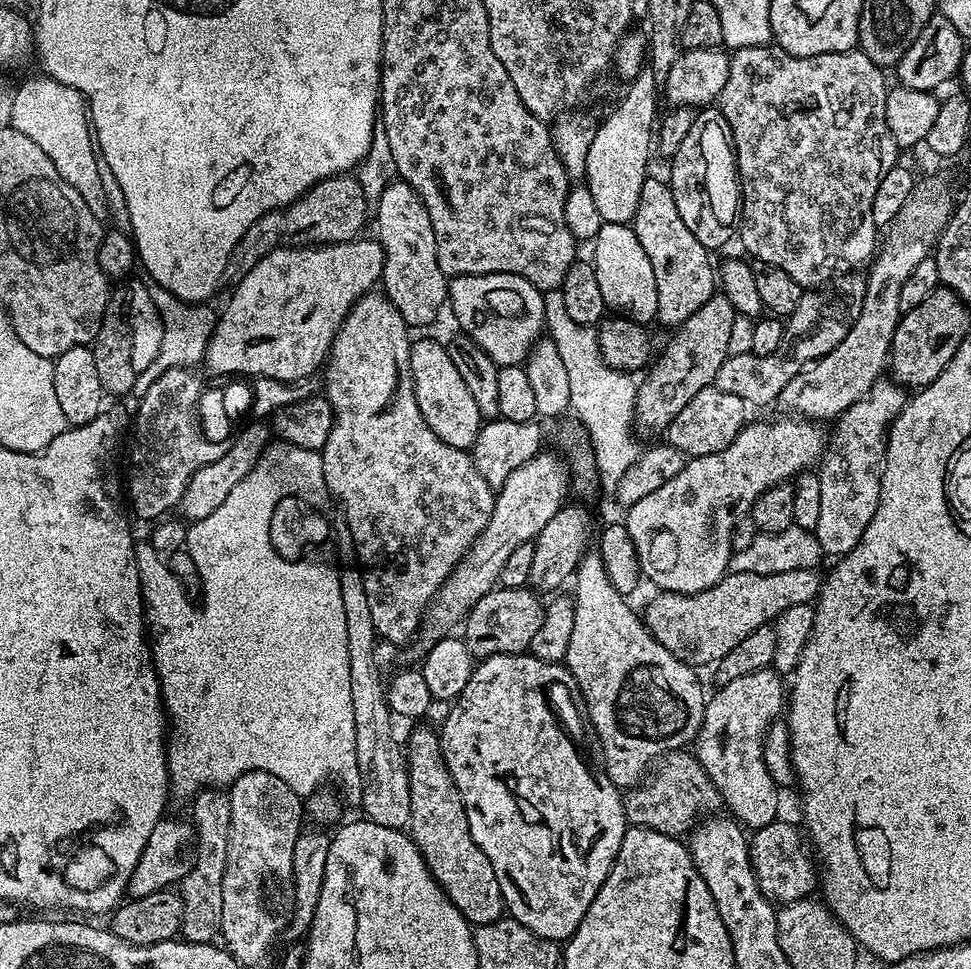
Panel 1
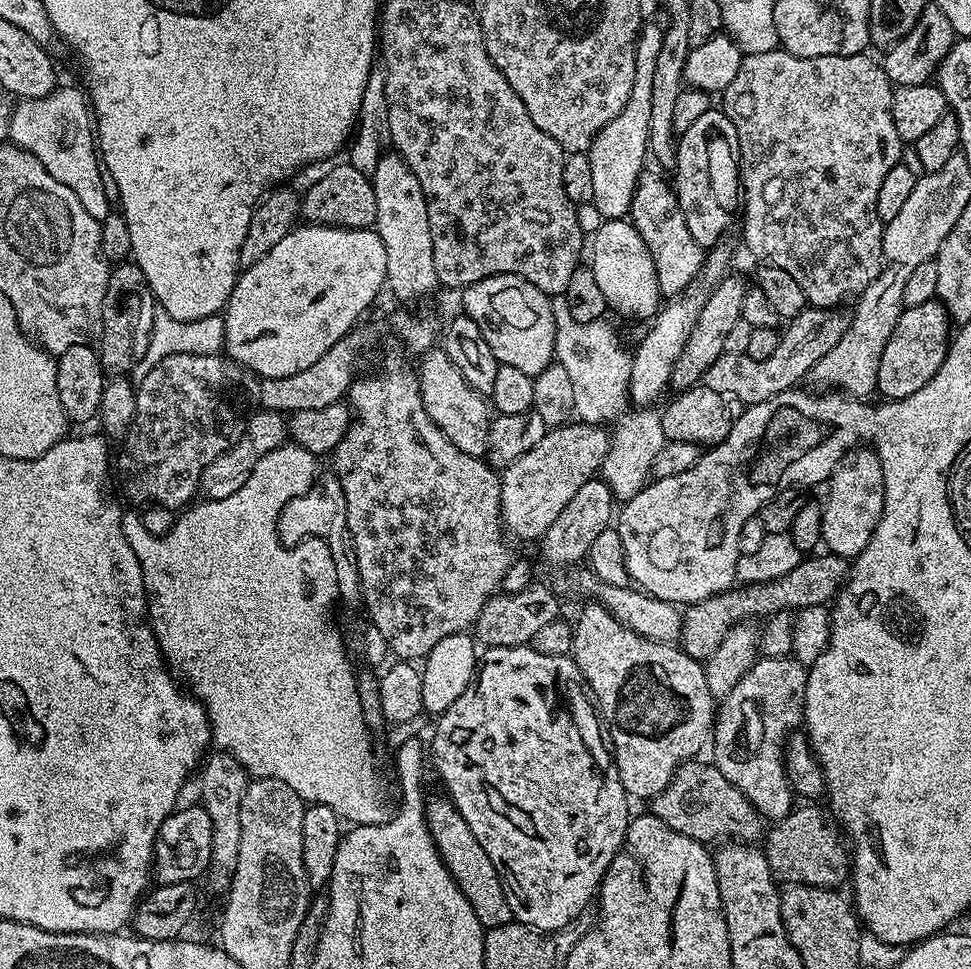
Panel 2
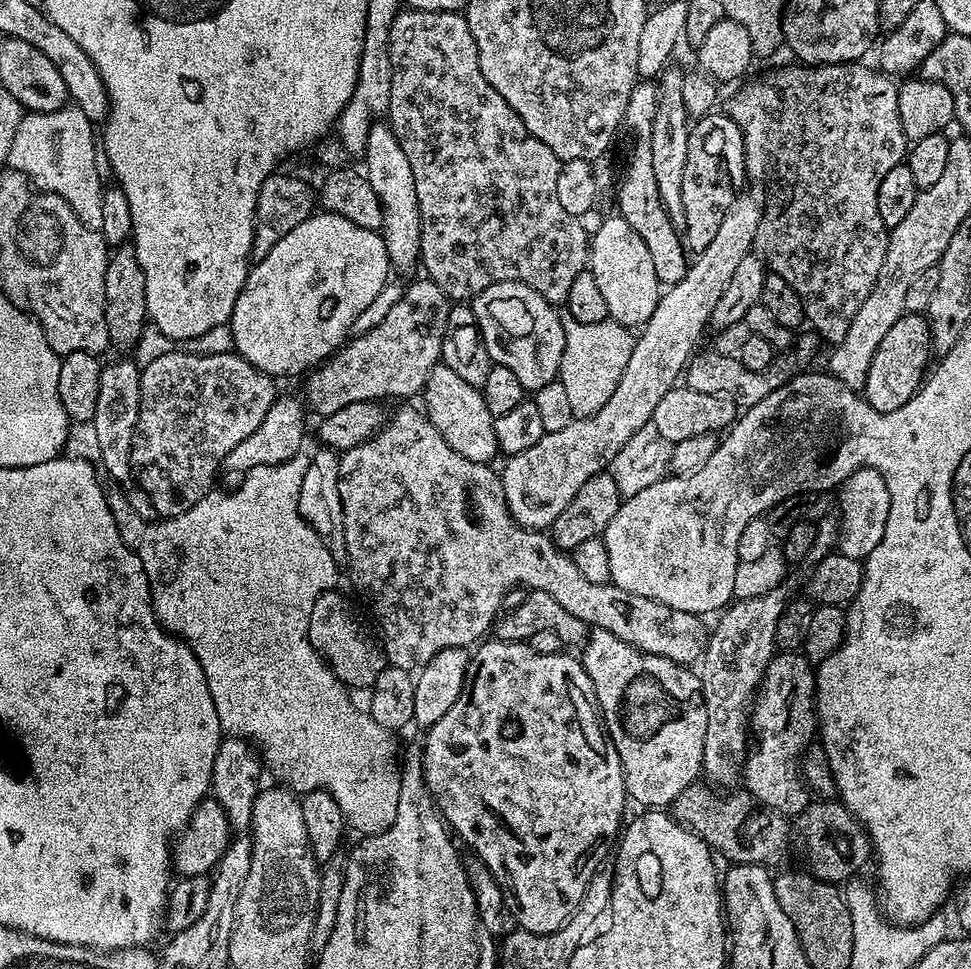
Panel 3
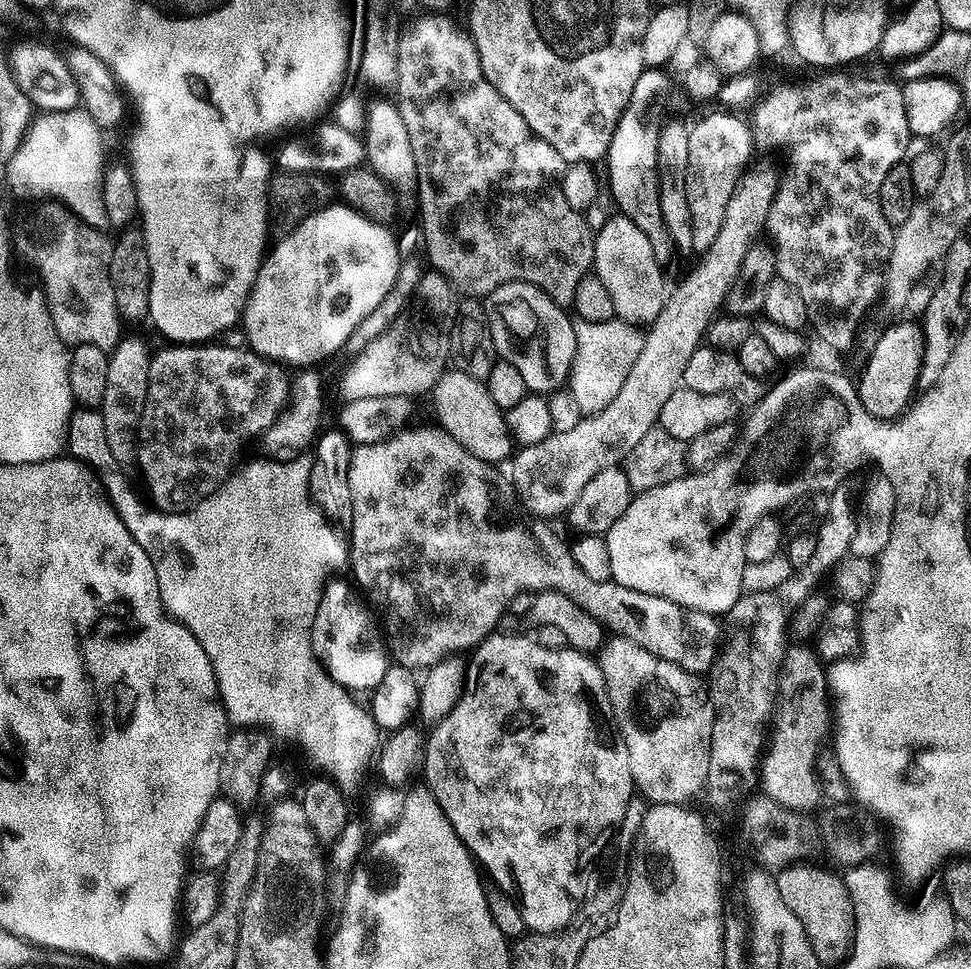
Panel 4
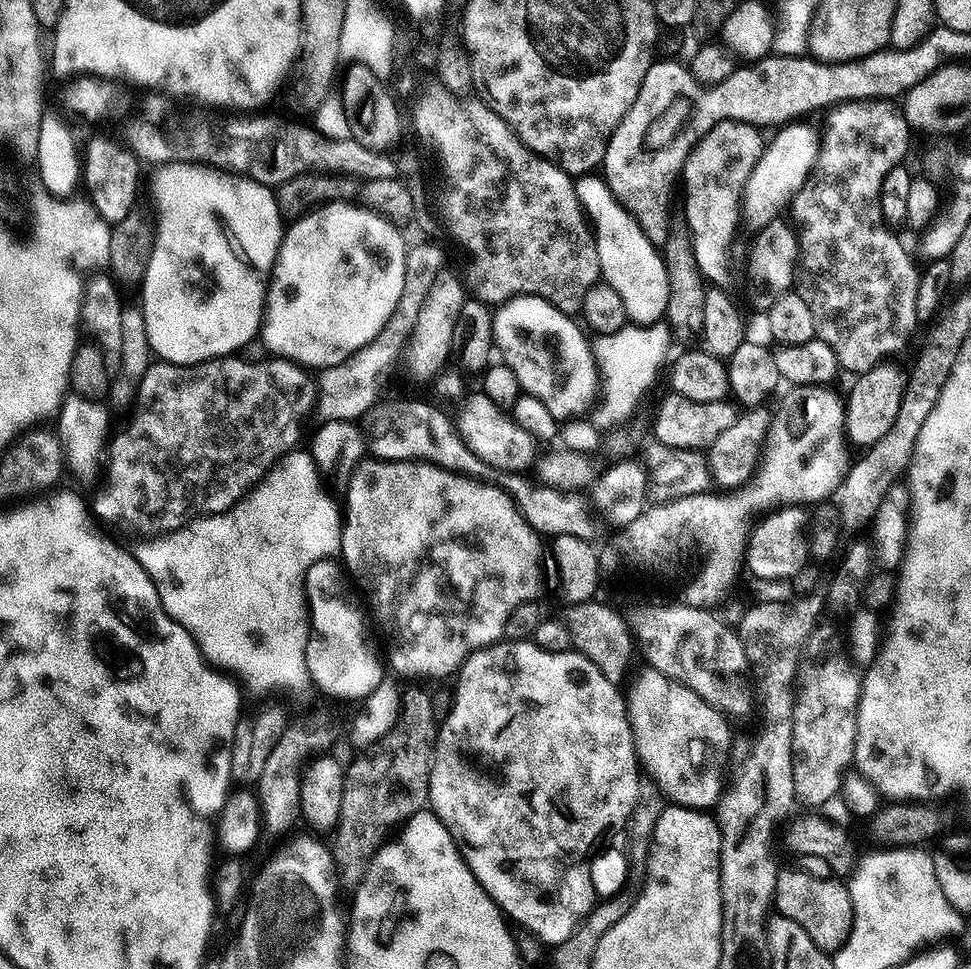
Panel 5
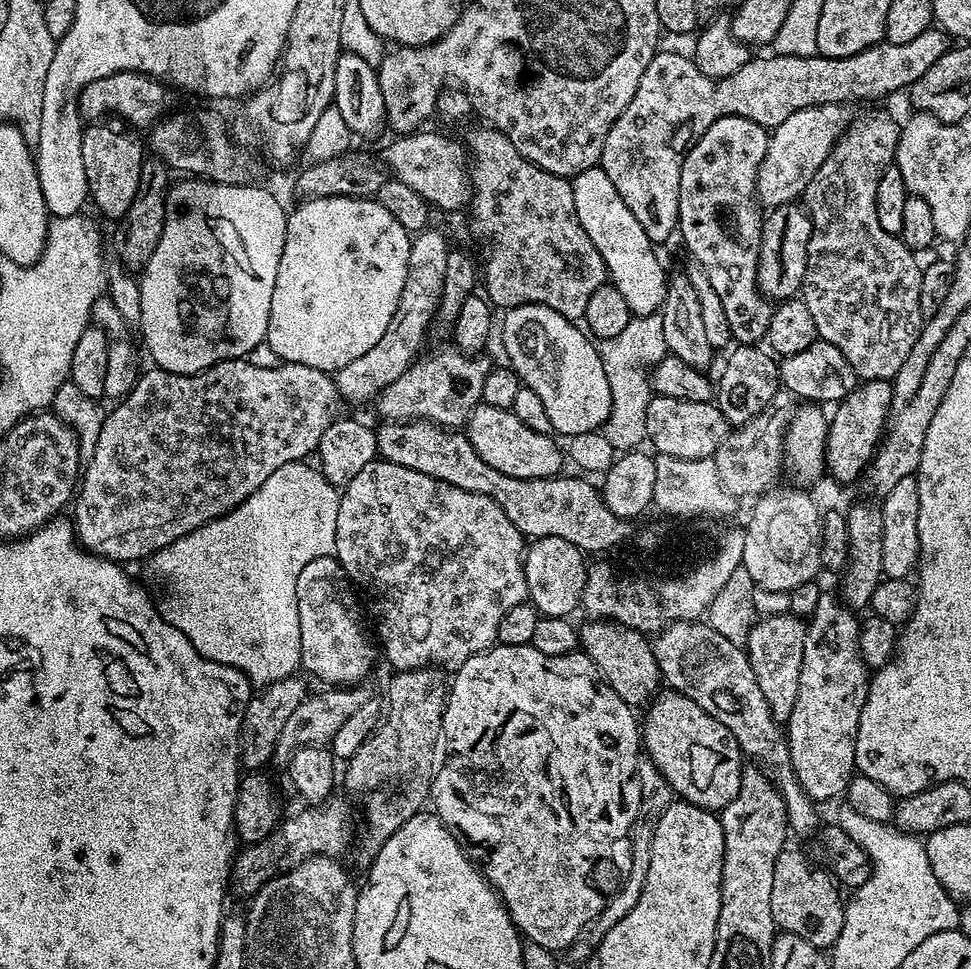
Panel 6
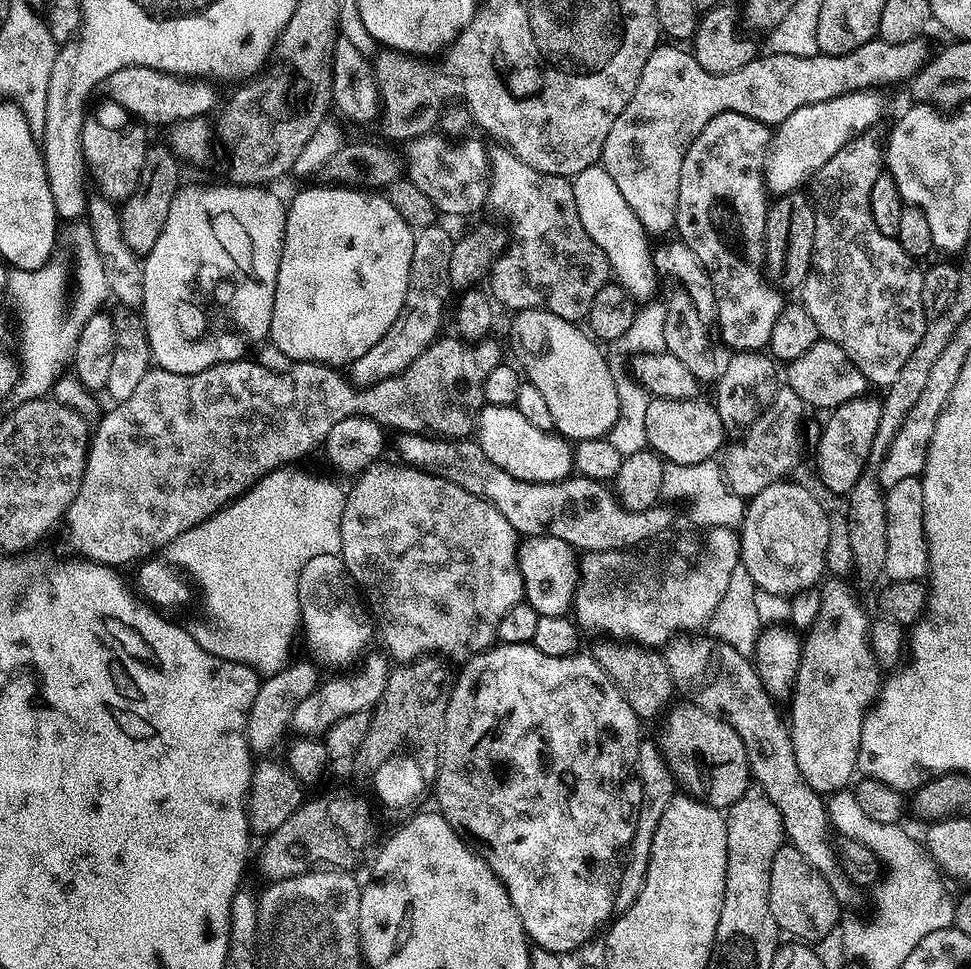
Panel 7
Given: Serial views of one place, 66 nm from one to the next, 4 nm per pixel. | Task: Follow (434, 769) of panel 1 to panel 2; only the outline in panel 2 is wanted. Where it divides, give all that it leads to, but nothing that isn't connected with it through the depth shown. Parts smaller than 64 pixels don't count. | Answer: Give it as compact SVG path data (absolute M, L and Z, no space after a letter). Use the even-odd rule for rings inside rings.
M439 794L427 801L424 806L424 817L432 835L434 846L442 858L442 862L450 870L456 885L466 894L466 902L474 906L474 914L478 914L478 922L485 930L506 926L513 923L514 917L510 910L510 902L506 902L504 882L501 880L494 862L490 862L490 854L482 850L482 842L474 838L474 830L466 826L466 818L458 811L447 795Z

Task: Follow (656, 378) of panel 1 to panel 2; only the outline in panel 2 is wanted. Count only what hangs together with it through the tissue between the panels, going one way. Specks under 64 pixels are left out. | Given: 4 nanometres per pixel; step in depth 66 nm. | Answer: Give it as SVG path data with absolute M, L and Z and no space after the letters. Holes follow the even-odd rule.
M725 274L718 286L706 298L706 306L698 314L694 326L690 330L690 338L686 338L686 346L682 346L682 354L678 354L678 362L674 362L671 387L676 390L695 388L703 381L706 370L725 352L726 334L734 327L734 322L741 320L742 302L749 285L740 276Z

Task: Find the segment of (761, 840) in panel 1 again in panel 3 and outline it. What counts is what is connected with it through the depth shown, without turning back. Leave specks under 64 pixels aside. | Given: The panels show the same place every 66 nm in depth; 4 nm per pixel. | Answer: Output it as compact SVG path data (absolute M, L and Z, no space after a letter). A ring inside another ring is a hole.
M839 799L809 802L804 811L795 817L794 832L795 835L796 832L800 835L800 844L804 847L804 860L808 863L805 864L807 871L830 884L839 885L855 877L855 872L867 860L869 863L874 856L872 842L864 825Z

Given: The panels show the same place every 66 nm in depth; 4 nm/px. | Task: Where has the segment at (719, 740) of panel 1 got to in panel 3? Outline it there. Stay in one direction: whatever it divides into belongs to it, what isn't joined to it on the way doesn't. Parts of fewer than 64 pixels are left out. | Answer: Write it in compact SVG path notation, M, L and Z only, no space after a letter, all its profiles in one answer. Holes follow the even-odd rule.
M796 650L777 651L764 672L750 720L757 740L756 749L747 753L742 764L743 787L751 792L753 801L760 803L761 800L766 807L773 808L773 813L795 818L810 802L802 757L818 732L816 668L813 661Z

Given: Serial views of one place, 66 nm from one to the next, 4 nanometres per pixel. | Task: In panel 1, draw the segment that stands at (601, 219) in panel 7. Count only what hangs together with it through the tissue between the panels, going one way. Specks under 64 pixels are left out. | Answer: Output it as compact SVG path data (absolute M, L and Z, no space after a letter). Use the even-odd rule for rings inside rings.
M601 223L594 247L590 260L596 265L598 287L602 289L605 305L613 313L651 325L658 310L658 282L654 282L654 266L650 266L650 258L646 258L646 250L642 250L636 232L627 223Z

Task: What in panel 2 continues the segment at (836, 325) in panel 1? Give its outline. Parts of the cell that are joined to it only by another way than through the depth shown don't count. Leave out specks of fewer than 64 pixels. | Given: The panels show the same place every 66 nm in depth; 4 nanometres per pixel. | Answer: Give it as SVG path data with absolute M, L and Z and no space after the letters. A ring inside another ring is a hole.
M804 307L796 317L787 321L778 342L778 350L774 350L770 358L755 360L746 354L725 351L710 366L710 370L706 370L703 387L718 390L718 394L733 401L741 400L741 405L744 406L766 402L766 398L774 398L783 391L795 389L801 383L799 380L804 375L807 377L812 367L822 362L822 358L826 358L834 346L838 346L838 338L846 334L849 317L842 313L843 311L830 308Z

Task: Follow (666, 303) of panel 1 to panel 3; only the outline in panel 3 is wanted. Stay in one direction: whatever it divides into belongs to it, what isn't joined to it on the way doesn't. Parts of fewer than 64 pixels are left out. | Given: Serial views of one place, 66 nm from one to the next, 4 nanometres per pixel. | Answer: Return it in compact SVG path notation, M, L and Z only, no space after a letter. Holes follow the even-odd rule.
M652 82L637 83L636 89L630 94L628 103L628 115L626 117L627 127L632 127L632 132L637 136L636 145L632 148L632 153L628 156L628 165L624 168L624 177L620 180L620 193L616 200L620 203L618 214L646 242L646 250L650 250L650 258L654 262L654 274L658 274L661 285L671 286L677 284L686 274L690 263L689 253L686 251L686 245L682 239L681 233L672 225L666 210L662 206L662 198L658 198L658 181L654 178L654 165L650 162L650 142L648 139L652 134L652 119L656 117L656 102L658 99L658 88Z

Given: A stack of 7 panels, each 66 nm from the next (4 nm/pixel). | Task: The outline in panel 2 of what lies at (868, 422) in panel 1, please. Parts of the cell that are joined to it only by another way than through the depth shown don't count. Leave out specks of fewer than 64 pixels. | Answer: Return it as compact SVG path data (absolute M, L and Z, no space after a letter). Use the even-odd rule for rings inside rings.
M857 446L845 456L831 480L827 481L828 497L822 500L824 513L822 514L822 534L820 539L823 547L833 556L855 558L859 552L866 550L878 522L882 518L884 509L884 471L875 450L868 446Z

